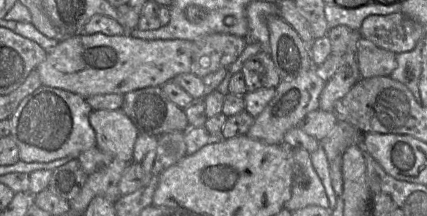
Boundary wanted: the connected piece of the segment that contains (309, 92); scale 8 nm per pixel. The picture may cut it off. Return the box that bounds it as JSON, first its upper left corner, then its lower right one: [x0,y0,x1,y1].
[247,65,326,144]

